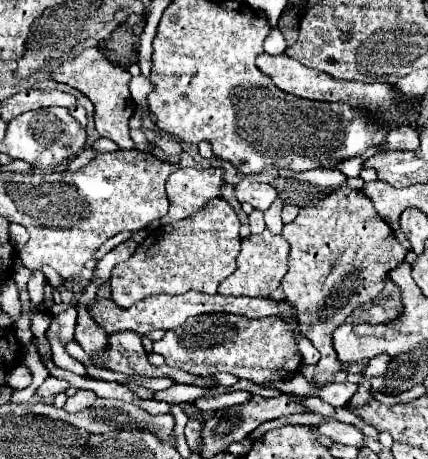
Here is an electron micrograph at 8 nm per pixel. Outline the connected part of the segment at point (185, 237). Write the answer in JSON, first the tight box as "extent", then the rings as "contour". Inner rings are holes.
{"extent":[110,198,240,308],"contour":[[[224,198],[210,200],[202,212],[186,220],[152,230],[132,258],[120,262],[120,266],[112,270],[110,298],[118,306],[130,308],[152,294],[186,294],[188,290],[216,294],[218,284],[234,272],[236,256],[240,252],[238,230],[240,220]]]}

